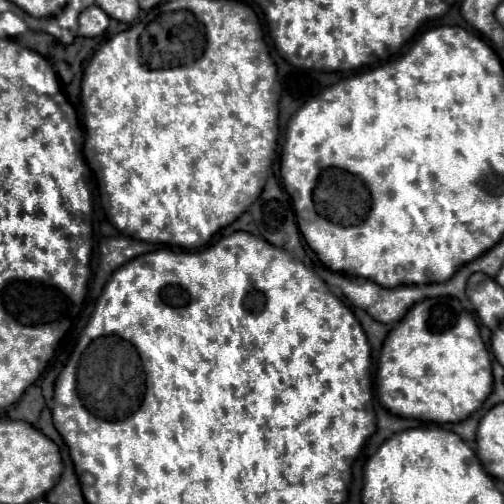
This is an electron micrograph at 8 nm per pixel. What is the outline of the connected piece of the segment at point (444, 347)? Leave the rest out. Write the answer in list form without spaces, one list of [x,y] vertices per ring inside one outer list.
[[[443,296],[417,302],[383,342],[377,394],[381,404],[395,416],[437,424],[461,422],[481,408],[491,388],[489,352],[471,312],[457,298]]]

